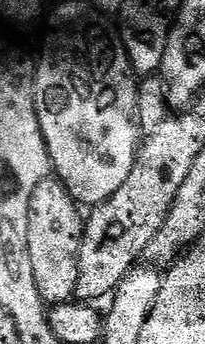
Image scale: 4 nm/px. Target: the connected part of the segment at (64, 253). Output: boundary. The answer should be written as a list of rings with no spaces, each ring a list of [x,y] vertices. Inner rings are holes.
[[[54,176],[40,180],[40,184],[36,184],[36,192],[32,192],[30,197],[28,252],[32,252],[32,269],[36,272],[36,284],[40,288],[40,296],[50,306],[59,306],[60,303],[74,298],[76,280],[80,276],[80,246],[84,225],[84,214],[81,212],[83,213],[79,203],[75,202],[66,185]]]

